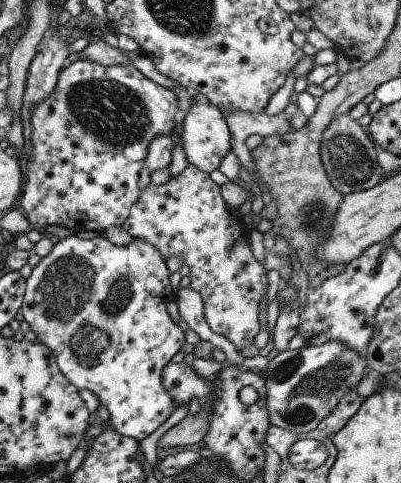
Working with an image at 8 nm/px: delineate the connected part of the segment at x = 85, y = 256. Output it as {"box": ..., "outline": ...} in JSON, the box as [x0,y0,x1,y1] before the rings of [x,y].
{"box":[19,235,185,443],"outline":[[[75,235],[58,240],[48,255],[40,258],[28,278],[25,279],[25,293],[19,311],[40,344],[43,344],[54,355],[57,367],[66,381],[76,390],[88,390],[96,395],[99,405],[108,410],[107,423],[111,425],[111,428],[118,434],[133,438],[139,443],[160,427],[175,410],[175,402],[162,386],[161,374],[163,368],[170,363],[170,359],[179,351],[185,340],[182,331],[176,324],[172,323],[166,314],[166,303],[174,297],[175,290],[169,285],[170,273],[166,269],[165,261],[162,260],[158,251],[152,248],[152,245],[141,240],[132,240],[126,247],[116,247],[101,236],[89,241],[80,239]]]}

